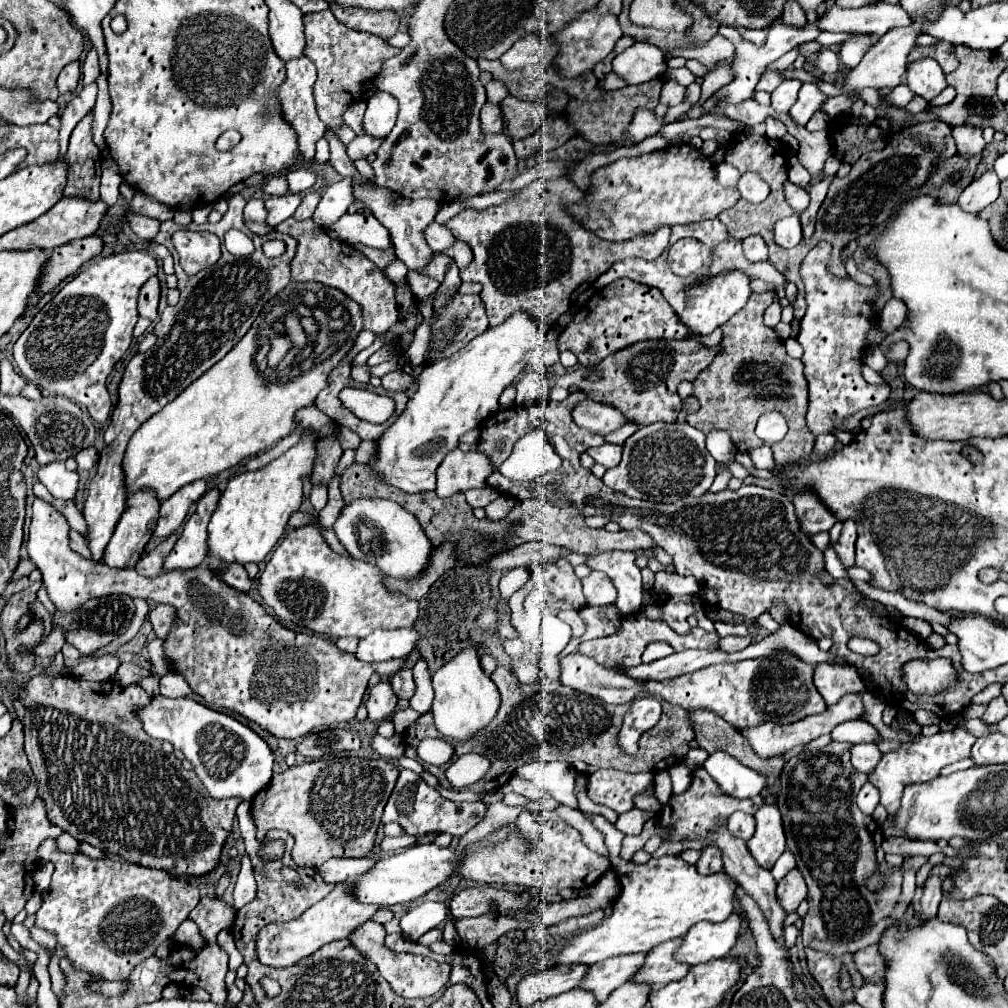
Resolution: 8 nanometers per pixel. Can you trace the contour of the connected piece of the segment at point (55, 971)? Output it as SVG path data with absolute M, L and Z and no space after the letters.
M61 947L56 948L48 966L51 976L51 989L56 995L59 1004L63 999L63 988L66 984L65 975L59 967L59 961L65 957L65 950Z

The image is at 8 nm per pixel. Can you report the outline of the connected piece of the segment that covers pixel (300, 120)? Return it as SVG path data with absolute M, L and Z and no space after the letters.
M301 56L299 60L289 60L287 62L287 78L285 82L275 90L275 100L279 102L283 120L287 120L293 130L297 132L297 144L299 144L299 156L303 162L311 162L315 156L315 144L317 140L323 138L327 126L321 122L315 110L315 100L313 100L313 84L315 84L317 72L315 66L309 58Z

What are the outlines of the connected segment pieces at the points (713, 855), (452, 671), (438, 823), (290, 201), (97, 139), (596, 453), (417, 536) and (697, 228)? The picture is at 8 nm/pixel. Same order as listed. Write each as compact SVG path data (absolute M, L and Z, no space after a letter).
M711 846L711 848L705 848L705 850L701 852L695 868L697 868L697 872L703 874L703 876L705 876L705 874L717 874L717 872L721 872L721 870L723 870L721 852L719 852L717 848L713 848L713 846Z
M465 648L455 658L451 658L447 664L443 664L433 674L433 688L435 688L435 700L433 700L433 716L437 730L455 740L463 740L473 736L477 730L485 728L489 720L497 714L499 708L499 690L495 682L483 672L477 650Z
M401 770L399 780L393 788L393 794L383 812L383 824L397 822L407 834L441 834L447 832L451 836L463 836L473 826L477 826L485 818L483 802L451 802L445 800L433 786L425 784L423 778L411 770Z
M291 192L285 194L285 196L265 198L265 208L267 208L265 224L269 224L269 226L281 224L289 216L293 216L293 212L297 210L299 204L301 204L301 194L291 194Z
M101 72L95 82L99 86L99 94L97 94L97 104L93 108L91 134L93 135L94 143L104 153L107 148L104 131L107 126L107 120L111 116L111 100L109 100L109 90L107 90L107 74Z
M603 444L603 446L597 446L597 448L589 448L587 454L591 454L597 464L601 464L605 468L613 468L621 462L623 448L615 446L615 444Z
M385 498L353 500L341 510L333 528L339 542L353 558L377 564L387 576L393 578L415 578L429 562L429 554L433 548L417 518L397 502Z
M715 218L715 220L705 220L699 224L689 224L685 228L673 226L671 244L677 242L679 238L695 238L695 240L701 240L705 246L715 248L719 242L729 240L729 234L727 234L727 228Z

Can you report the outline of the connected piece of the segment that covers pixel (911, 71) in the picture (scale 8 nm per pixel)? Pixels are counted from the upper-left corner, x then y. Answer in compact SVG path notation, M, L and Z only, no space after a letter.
M917 60L913 64L907 66L907 80L909 88L923 96L927 102L931 102L935 96L939 96L943 92L943 88L947 86L945 74L941 72L939 64L935 60Z

